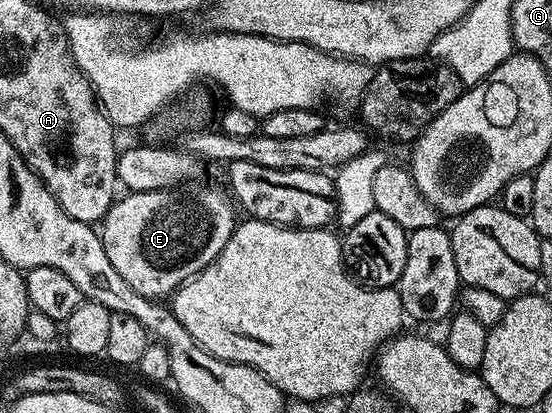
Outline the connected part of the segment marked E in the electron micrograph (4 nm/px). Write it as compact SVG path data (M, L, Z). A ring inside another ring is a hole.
M188 182L177 188L158 188L148 192L127 192L116 199L103 217L101 235L105 254L109 254L113 270L117 270L137 294L158 301L170 297L186 280L196 276L202 268L208 268L235 233L237 208L228 193L211 184L199 183Z

